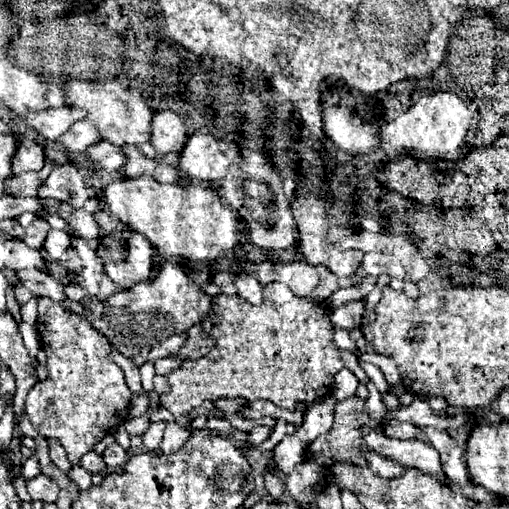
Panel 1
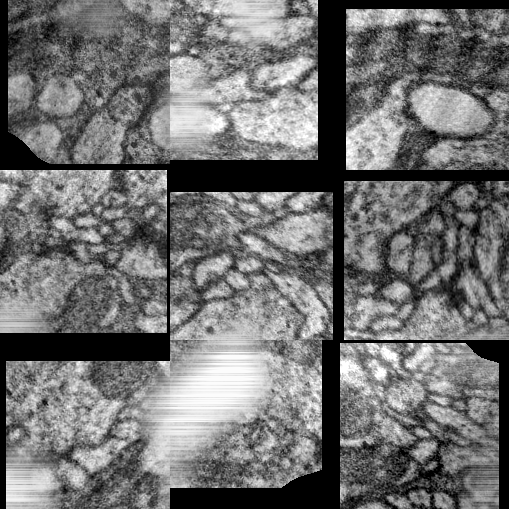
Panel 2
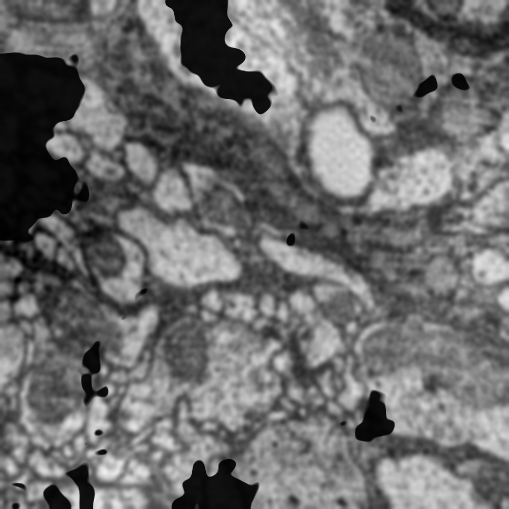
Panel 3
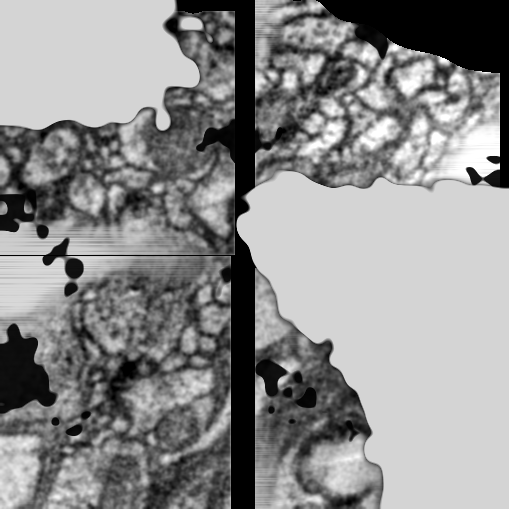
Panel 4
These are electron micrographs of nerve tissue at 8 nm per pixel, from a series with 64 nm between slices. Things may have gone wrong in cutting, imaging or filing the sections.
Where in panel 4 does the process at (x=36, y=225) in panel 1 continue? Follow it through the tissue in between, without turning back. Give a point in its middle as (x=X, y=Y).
(x=330, y=108)

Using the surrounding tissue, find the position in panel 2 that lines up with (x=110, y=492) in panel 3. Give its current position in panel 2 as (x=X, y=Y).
(x=402, y=220)

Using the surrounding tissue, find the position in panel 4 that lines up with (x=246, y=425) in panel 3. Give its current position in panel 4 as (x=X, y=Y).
(x=85, y=324)

